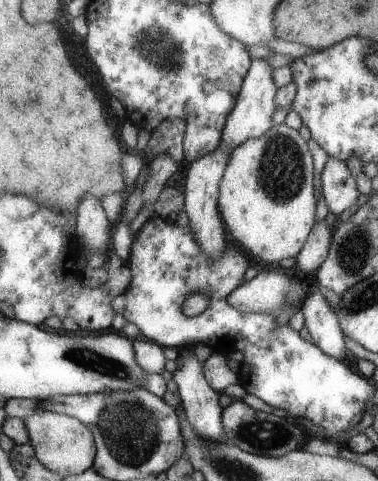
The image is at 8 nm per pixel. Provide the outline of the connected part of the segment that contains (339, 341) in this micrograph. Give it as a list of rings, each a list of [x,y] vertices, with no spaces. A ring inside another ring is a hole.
[[[313,285],[308,288],[308,296],[301,306],[304,314],[304,328],[309,330],[314,344],[320,345],[326,353],[334,356],[336,360],[351,364],[340,320],[335,310],[330,306],[320,290],[320,286]]]

